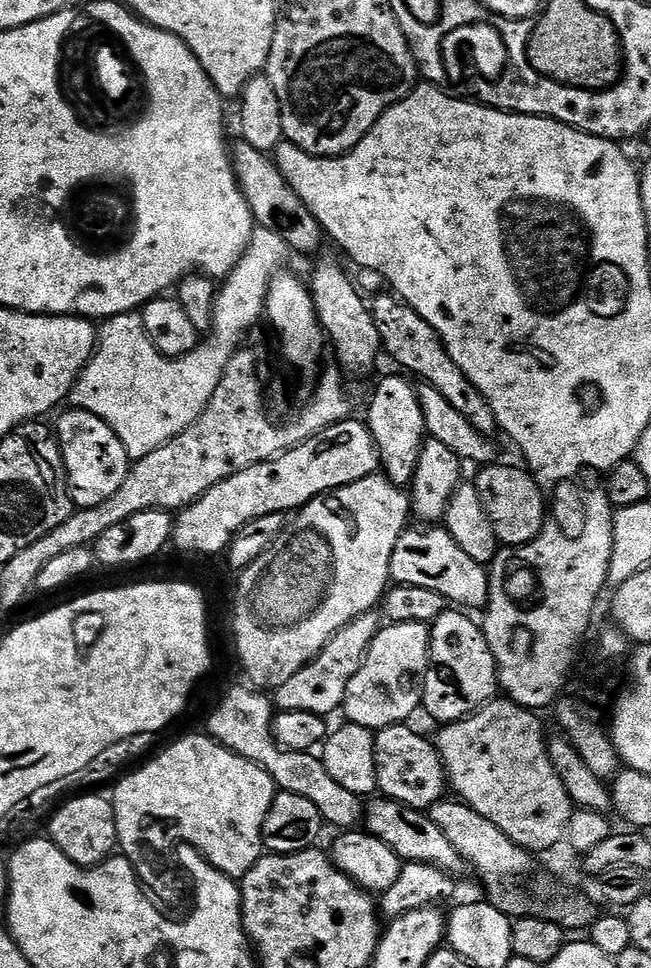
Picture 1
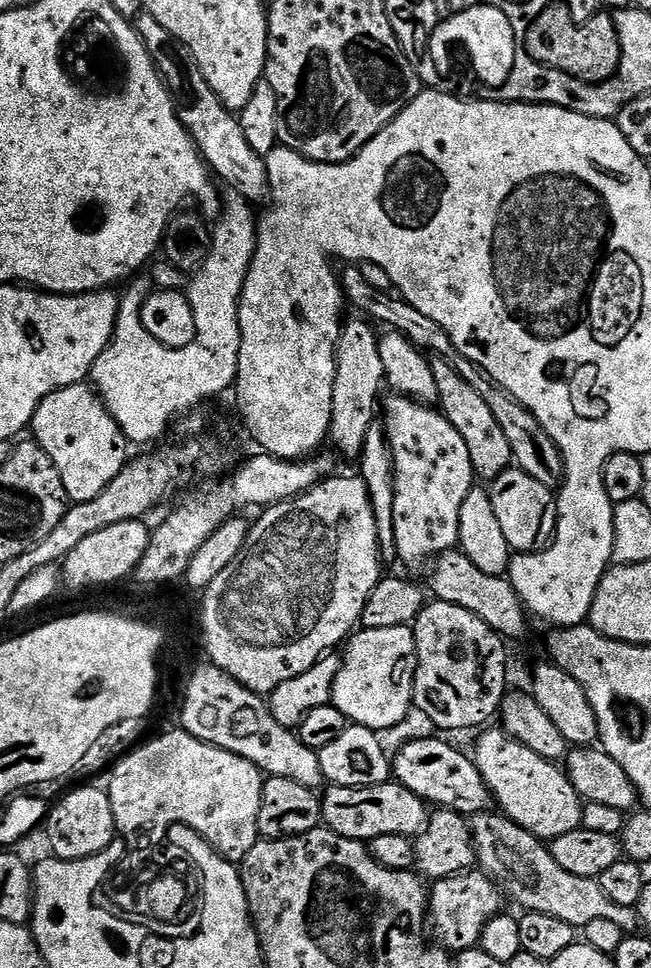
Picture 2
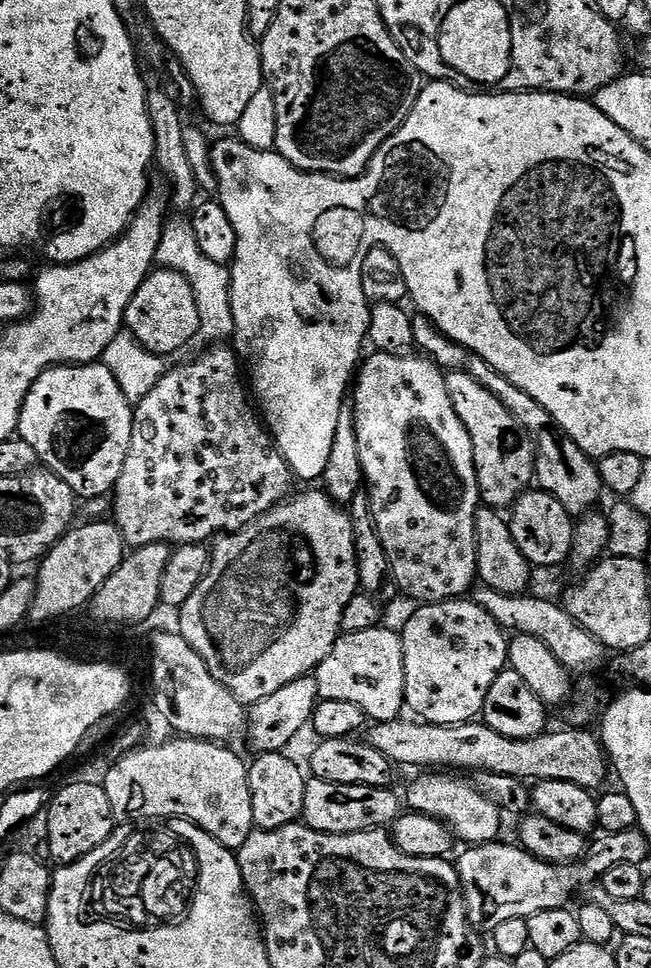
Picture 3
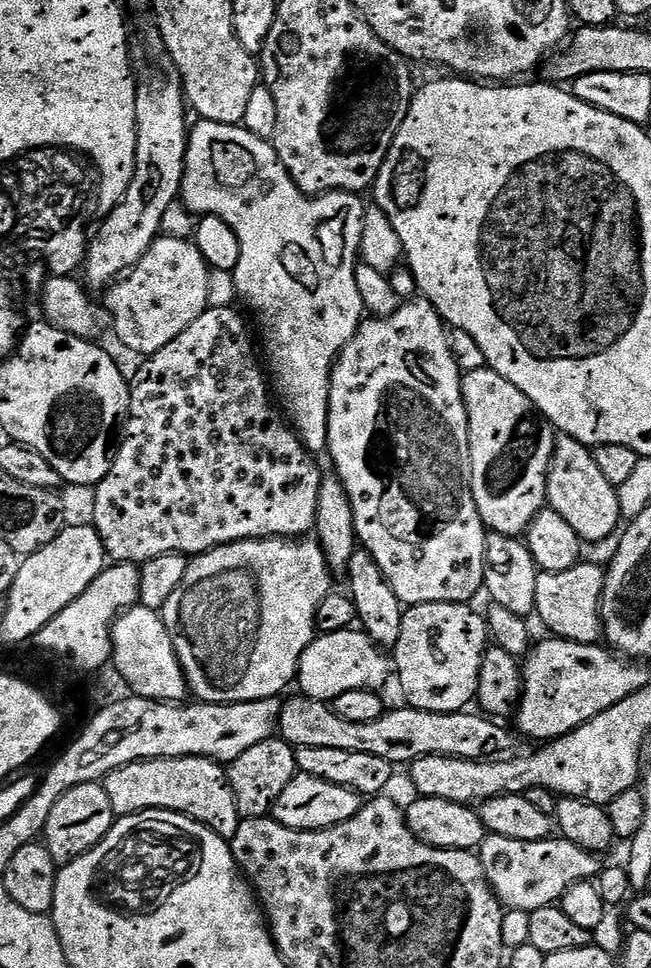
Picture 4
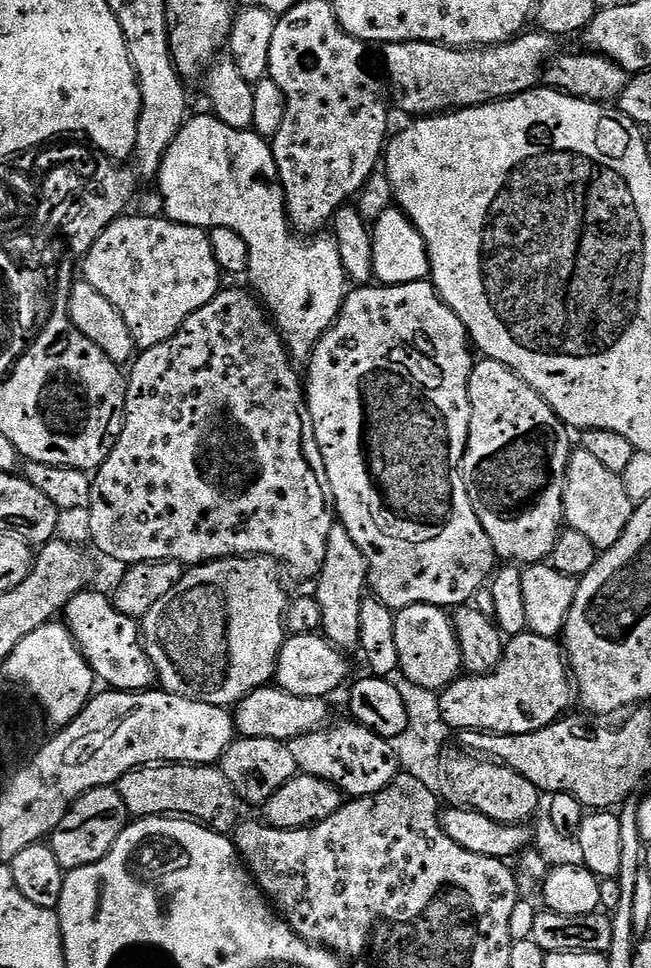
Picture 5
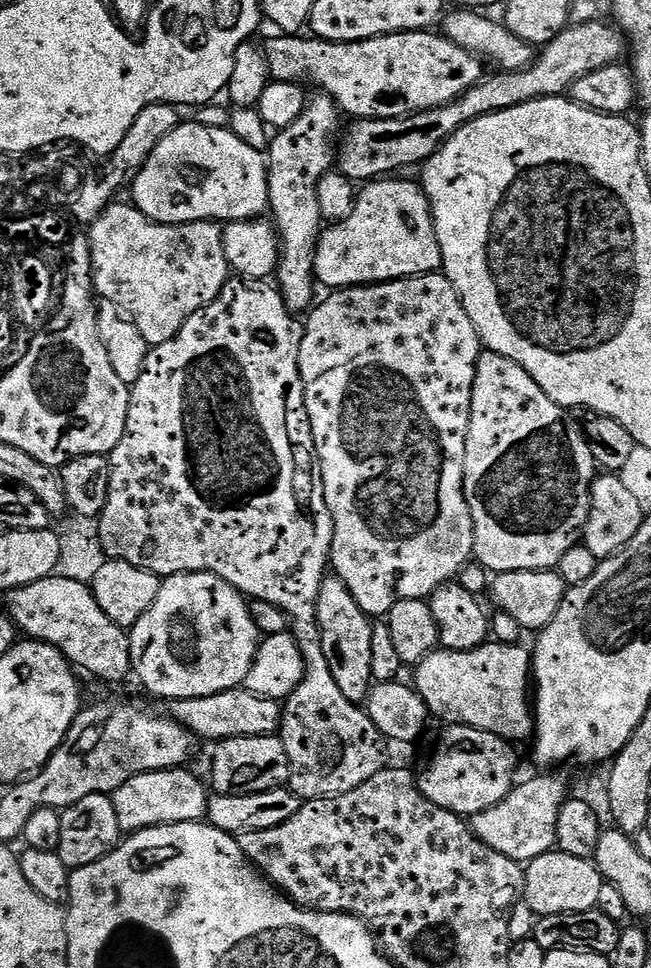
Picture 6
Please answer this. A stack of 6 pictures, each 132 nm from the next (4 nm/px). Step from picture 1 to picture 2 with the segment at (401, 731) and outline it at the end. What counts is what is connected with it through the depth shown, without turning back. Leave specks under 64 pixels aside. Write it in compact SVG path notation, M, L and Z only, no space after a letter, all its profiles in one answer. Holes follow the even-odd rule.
M408 740L397 750L396 756L394 752L391 762L395 783L437 809L471 818L493 807L492 791L486 786L475 759L444 740Z

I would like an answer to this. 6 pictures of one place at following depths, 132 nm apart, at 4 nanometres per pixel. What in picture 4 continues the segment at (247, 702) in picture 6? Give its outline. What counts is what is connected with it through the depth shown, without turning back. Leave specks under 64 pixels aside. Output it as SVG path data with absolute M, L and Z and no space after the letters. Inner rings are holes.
M296 694L293 700L285 699L280 706L280 722L278 725L279 739L284 740L293 748L329 748L330 750L346 750L354 754L374 754L383 760L389 760L394 766L411 765L413 760L423 756L453 756L463 760L482 760L485 757L496 758L508 754L512 748L513 733L499 728L495 719L472 710L462 712L423 712L411 706L403 706L385 711L374 722L346 722L333 710L331 703L323 700L311 700L309 696Z

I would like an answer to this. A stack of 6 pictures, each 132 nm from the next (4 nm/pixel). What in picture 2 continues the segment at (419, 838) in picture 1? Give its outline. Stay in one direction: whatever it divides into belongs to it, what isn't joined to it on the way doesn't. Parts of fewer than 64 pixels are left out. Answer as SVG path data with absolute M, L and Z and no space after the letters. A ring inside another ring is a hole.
M389 782L378 786L366 786L365 788L338 788L332 786L327 790L329 792L323 793L322 796L322 820L330 831L337 832L342 838L363 840L365 842L370 842L374 838L382 838L382 834L398 834L399 836L415 838L428 825L429 805L420 800L418 794L406 790L398 783Z

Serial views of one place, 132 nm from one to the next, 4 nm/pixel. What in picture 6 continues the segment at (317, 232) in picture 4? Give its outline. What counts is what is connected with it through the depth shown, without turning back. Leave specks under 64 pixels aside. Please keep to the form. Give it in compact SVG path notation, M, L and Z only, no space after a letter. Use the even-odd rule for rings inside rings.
M180 122L172 132L161 138L140 168L136 180L130 185L131 203L142 214L160 224L189 224L199 220L231 222L255 220L269 211L268 165L265 153L246 146L227 127L211 128L208 124Z

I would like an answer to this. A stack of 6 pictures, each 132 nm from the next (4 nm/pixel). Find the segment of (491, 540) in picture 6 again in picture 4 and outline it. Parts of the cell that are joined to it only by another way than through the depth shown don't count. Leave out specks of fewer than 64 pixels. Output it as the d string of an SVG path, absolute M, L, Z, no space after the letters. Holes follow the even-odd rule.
M481 366L460 378L468 415L472 493L484 527L498 536L523 537L548 502L548 471L556 449L557 429L502 374Z

